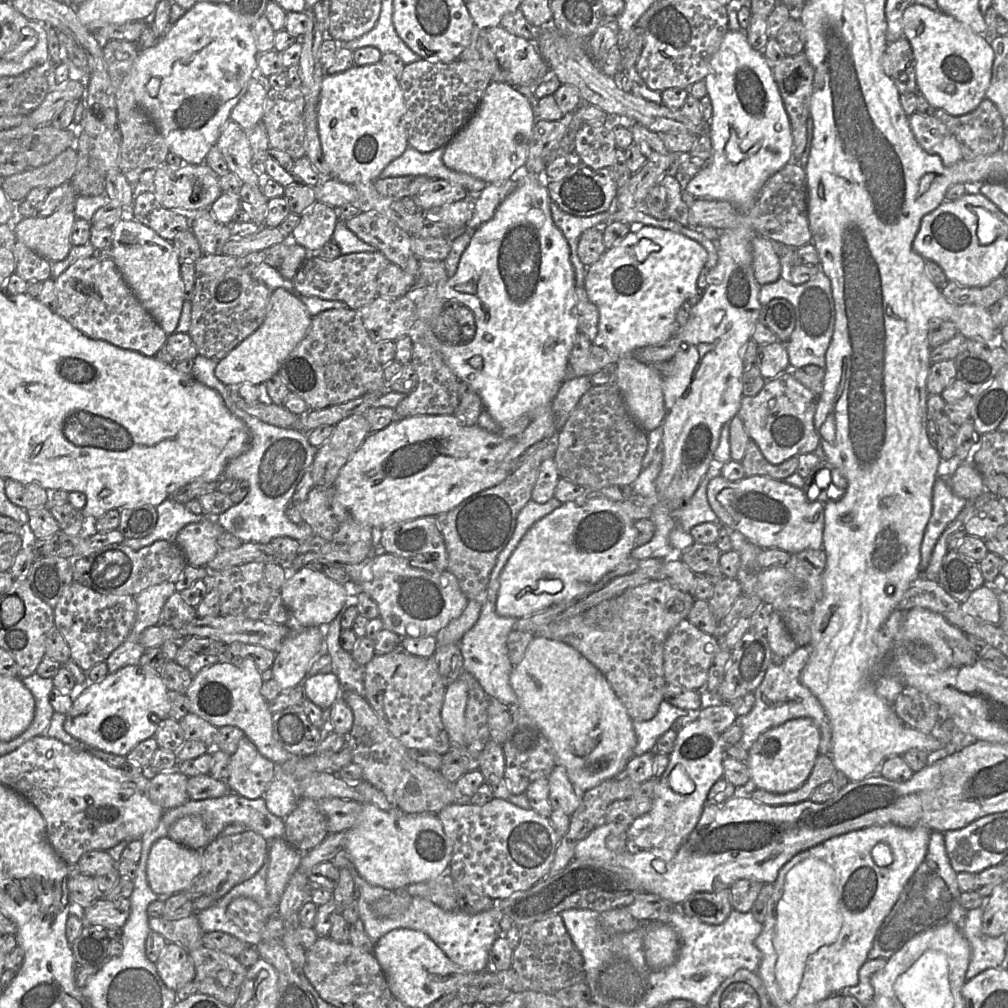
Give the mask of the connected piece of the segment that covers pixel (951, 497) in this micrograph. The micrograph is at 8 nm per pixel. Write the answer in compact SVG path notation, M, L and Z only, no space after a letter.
M954 456L948 461L941 462L938 467L938 478L932 493L932 512L920 547L919 570L921 573L927 569L932 551L942 533L968 503L967 500L955 495L948 484L948 479L962 462Z

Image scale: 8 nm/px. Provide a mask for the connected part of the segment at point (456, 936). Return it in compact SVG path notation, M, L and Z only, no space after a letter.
M351 867L356 891L358 892L359 918L362 920L365 932L375 944L386 933L399 928L421 931L428 935L445 955L456 965L467 972L479 972L490 967L490 949L494 941L502 935L500 930L501 910L494 908L477 914L468 914L459 909L444 911L431 901L413 897L411 904L405 912L396 918L380 918L372 910L372 904L388 895L391 890L375 886L359 875L355 867Z

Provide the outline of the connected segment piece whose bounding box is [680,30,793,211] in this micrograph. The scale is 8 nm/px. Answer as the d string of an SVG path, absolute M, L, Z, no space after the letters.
M727 31L710 60L710 71L704 78L712 104L709 129L712 156L709 165L691 179L680 179L681 187L695 198L728 201L743 211L753 205L766 181L791 160L793 142L789 117L772 68L761 52L749 45L744 31Z

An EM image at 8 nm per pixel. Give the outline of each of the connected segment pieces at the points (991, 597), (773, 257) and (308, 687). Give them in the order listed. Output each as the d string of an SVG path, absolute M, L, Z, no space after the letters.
M984 584L973 591L962 603L961 609L977 621L986 622L992 625L1000 624L999 600L994 586Z
M756 234L752 241L754 275L760 285L777 281L783 274L784 268L776 253L772 240Z
M333 672L307 676L303 679L304 695L323 708L332 706L341 697L342 686Z

